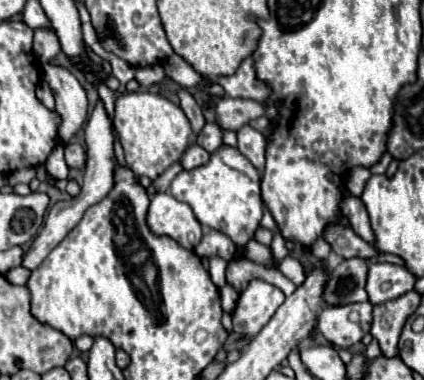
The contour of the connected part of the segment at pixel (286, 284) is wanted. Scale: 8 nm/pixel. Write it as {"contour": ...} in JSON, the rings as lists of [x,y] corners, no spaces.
{"contour":[[[231,259],[229,265],[227,265],[227,283],[237,291],[245,291],[245,287],[249,285],[249,281],[253,279],[261,279],[261,281],[267,281],[275,287],[279,287],[285,295],[291,295],[297,287],[279,271],[279,269],[271,269],[271,267],[265,267],[265,265],[259,265],[255,261],[249,261],[249,259]]]}

